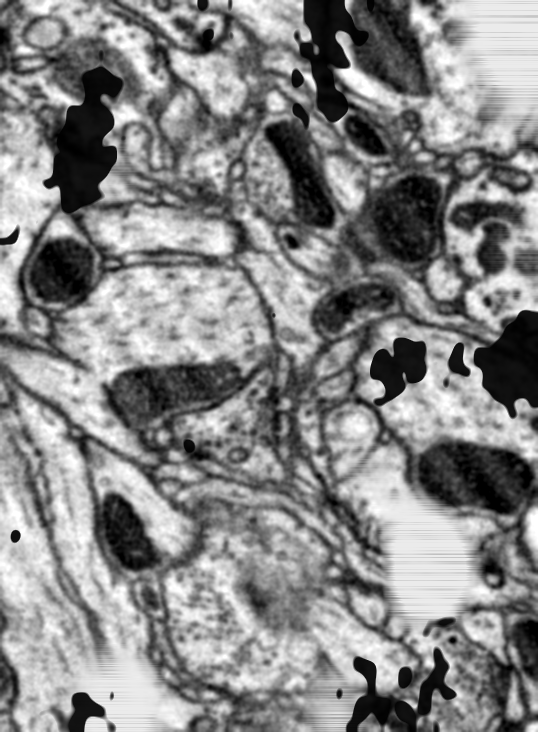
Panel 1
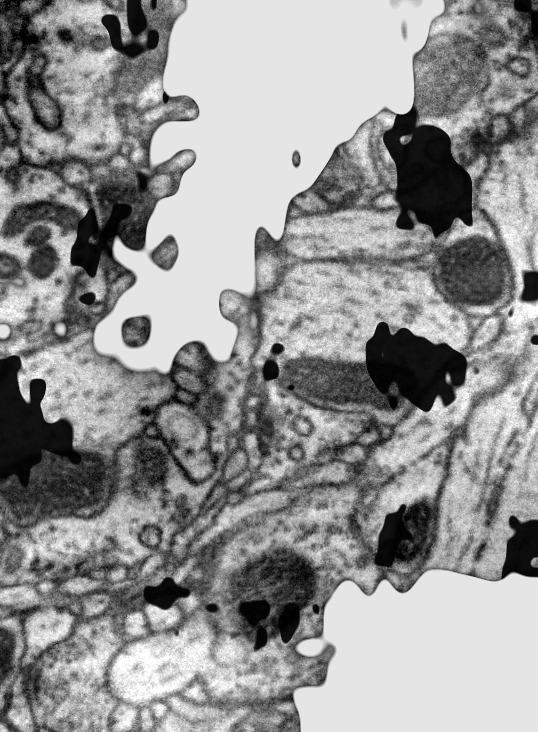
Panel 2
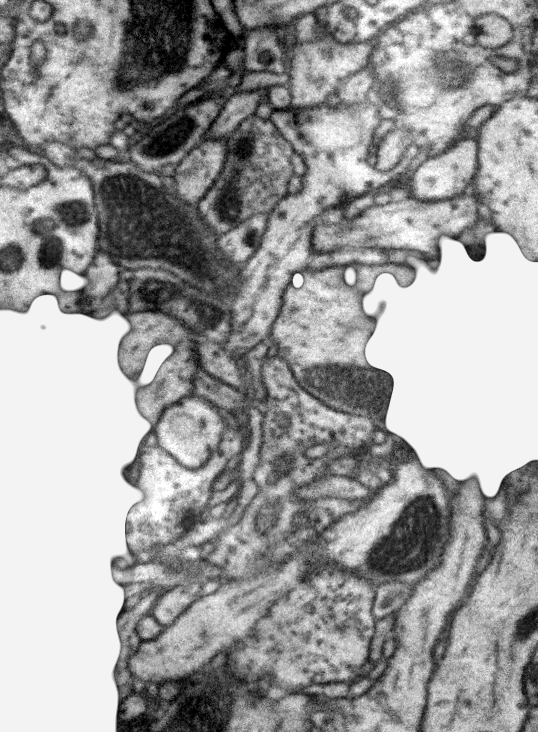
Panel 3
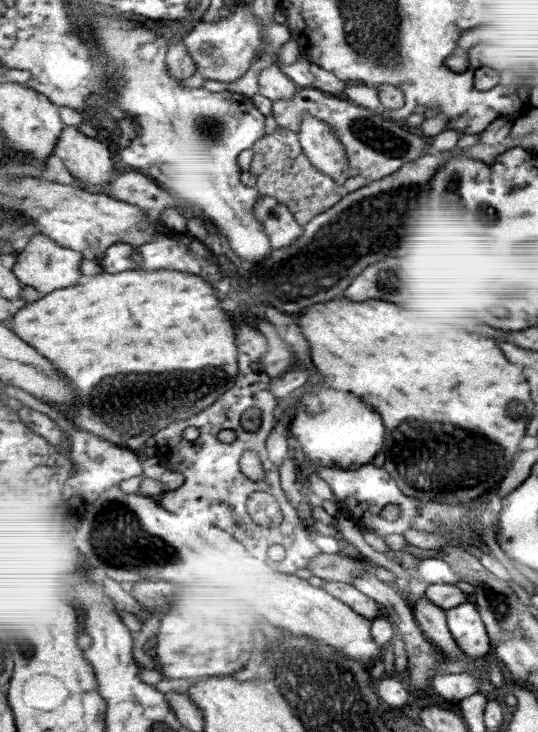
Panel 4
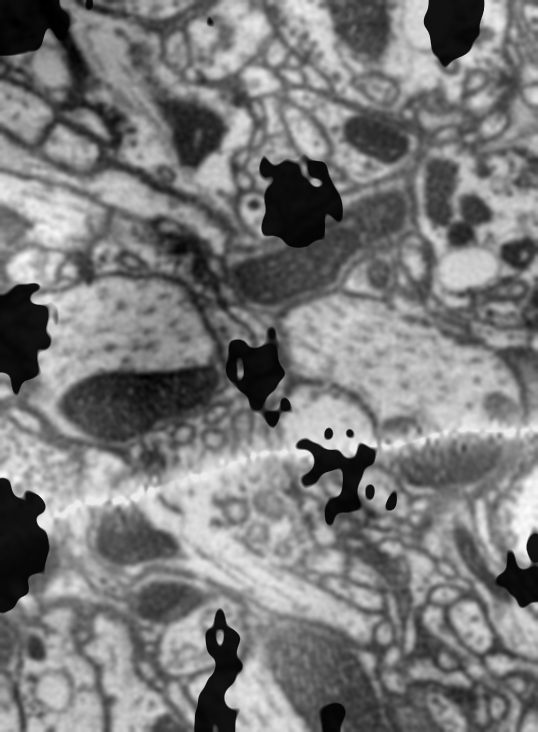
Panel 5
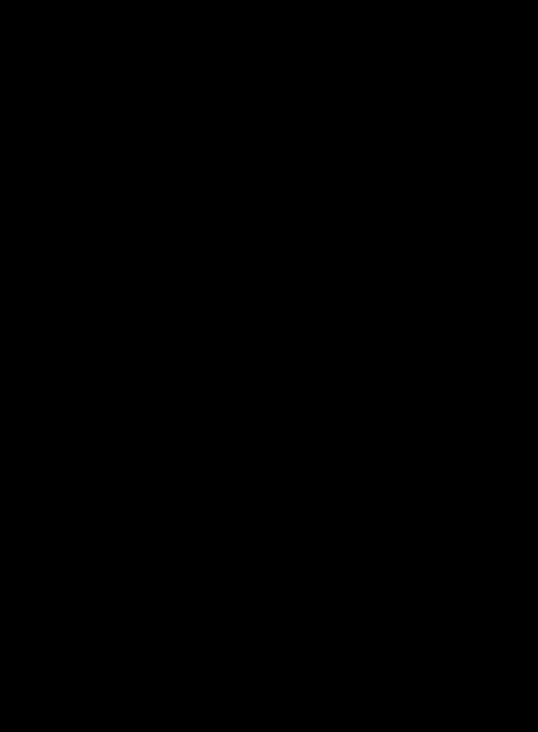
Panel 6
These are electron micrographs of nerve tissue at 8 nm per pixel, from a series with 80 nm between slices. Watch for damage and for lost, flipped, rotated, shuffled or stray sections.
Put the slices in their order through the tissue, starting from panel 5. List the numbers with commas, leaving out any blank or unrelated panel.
5, 4, 3, 1, 2

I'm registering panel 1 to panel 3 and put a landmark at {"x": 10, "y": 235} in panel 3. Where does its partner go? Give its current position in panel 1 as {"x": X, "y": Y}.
{"x": 527, "y": 235}

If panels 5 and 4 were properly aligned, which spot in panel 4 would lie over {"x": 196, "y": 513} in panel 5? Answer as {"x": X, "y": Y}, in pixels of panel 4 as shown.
{"x": 188, "y": 516}

